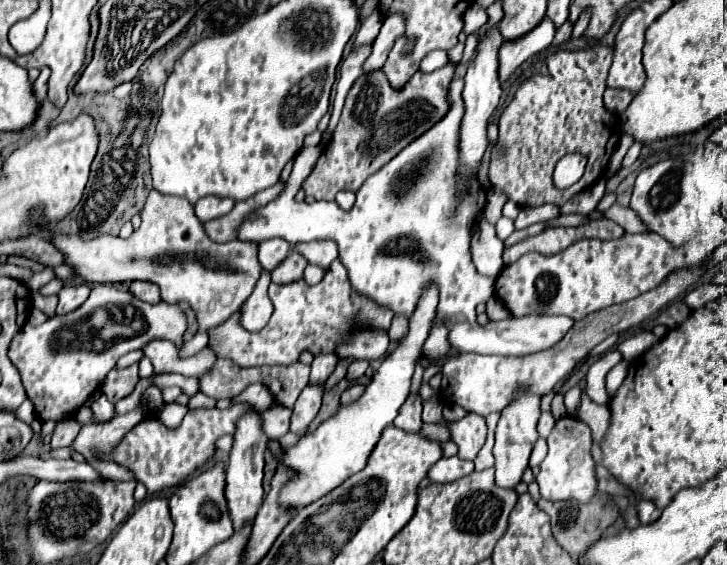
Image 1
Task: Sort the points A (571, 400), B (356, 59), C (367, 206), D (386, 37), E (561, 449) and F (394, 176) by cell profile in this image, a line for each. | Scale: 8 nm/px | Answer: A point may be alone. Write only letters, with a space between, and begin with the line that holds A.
A
B
C F
D
E

